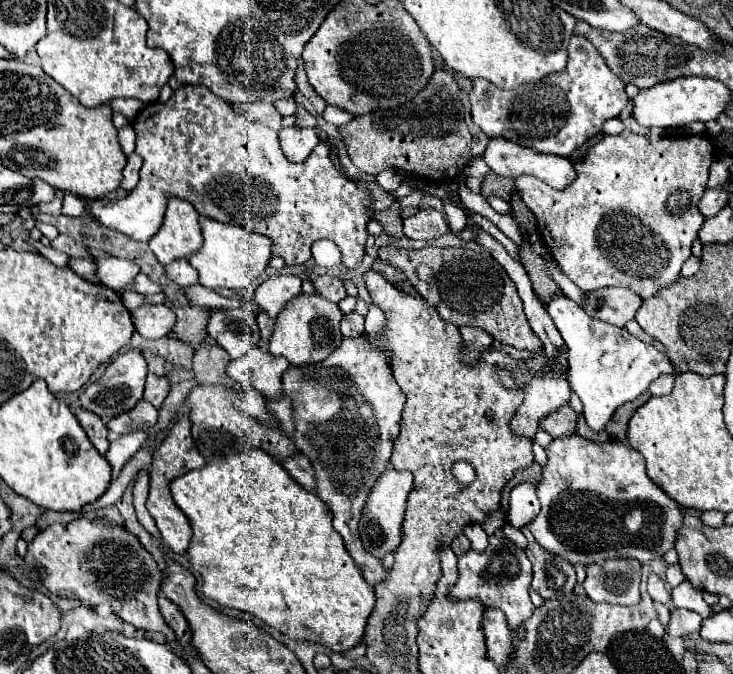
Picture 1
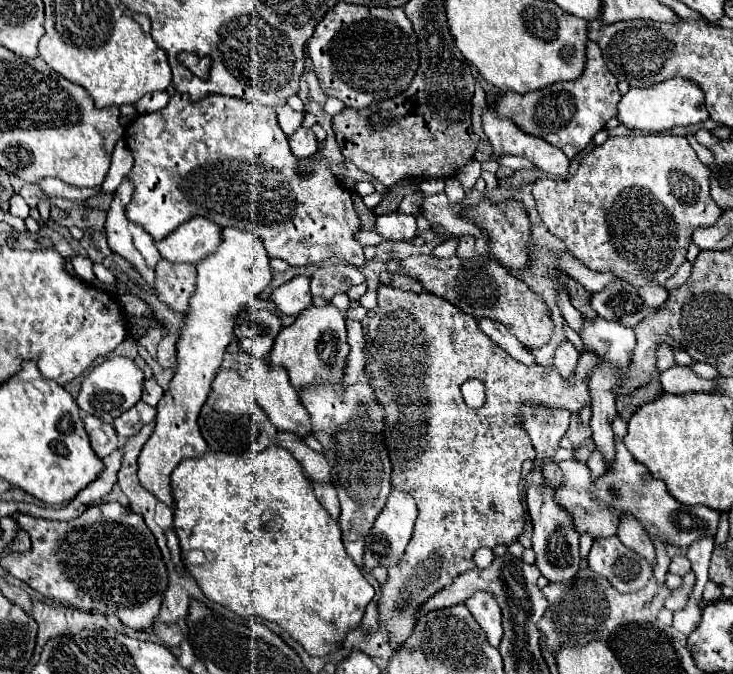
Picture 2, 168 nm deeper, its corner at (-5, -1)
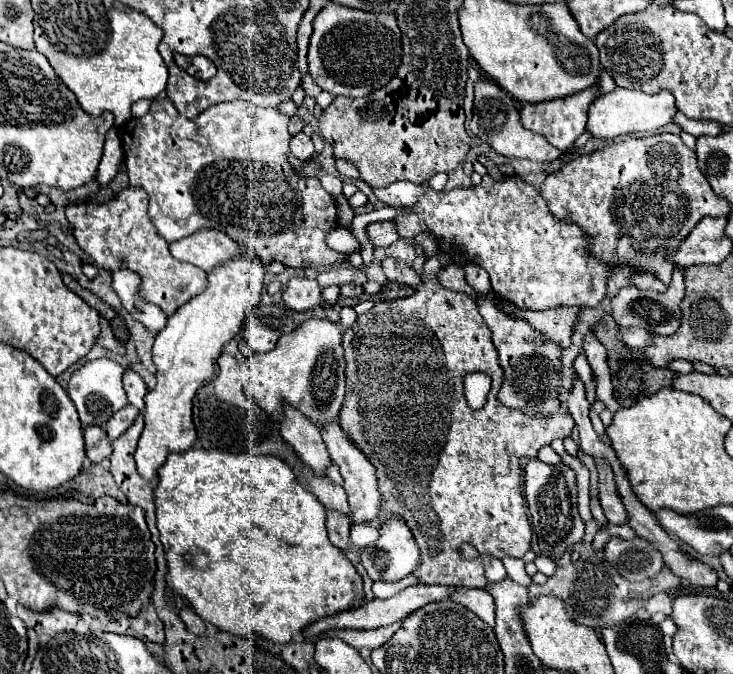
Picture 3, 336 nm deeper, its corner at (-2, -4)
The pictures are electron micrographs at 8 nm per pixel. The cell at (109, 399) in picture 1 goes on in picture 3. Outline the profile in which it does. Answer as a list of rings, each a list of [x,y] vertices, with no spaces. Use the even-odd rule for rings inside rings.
[[[108,358],[88,362],[74,372],[74,376],[70,378],[68,396],[74,402],[78,416],[80,416],[84,426],[88,426],[88,424],[104,426],[120,408],[124,408],[128,404],[128,396],[124,390],[122,376],[124,376],[124,368],[118,362],[108,360]]]

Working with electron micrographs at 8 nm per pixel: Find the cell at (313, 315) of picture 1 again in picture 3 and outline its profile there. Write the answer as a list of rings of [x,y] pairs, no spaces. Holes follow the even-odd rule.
[[[310,318],[294,332],[284,334],[276,348],[266,354],[254,352],[242,366],[244,388],[264,412],[280,420],[282,402],[298,408],[314,424],[322,426],[338,418],[346,388],[346,360],[342,348],[342,328],[326,318]]]

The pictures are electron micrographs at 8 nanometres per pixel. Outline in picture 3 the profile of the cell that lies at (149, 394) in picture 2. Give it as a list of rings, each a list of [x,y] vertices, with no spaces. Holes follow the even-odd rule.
[[[126,370],[124,374],[124,390],[128,392],[128,400],[132,406],[144,410],[144,396],[148,394],[148,386],[144,382],[144,378],[140,378],[140,374]]]

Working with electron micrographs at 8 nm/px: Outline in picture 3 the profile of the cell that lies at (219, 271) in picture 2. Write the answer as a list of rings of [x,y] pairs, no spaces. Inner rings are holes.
[[[244,252],[218,264],[218,268],[208,272],[206,278],[208,288],[168,318],[166,328],[158,332],[152,348],[154,364],[158,368],[158,384],[146,396],[146,424],[134,454],[138,474],[150,482],[156,480],[156,472],[166,462],[168,454],[186,452],[194,446],[196,430],[192,422],[192,400],[198,388],[218,374],[216,360],[222,354],[222,348],[238,334],[246,312],[258,306],[264,288],[264,264],[256,254]]]

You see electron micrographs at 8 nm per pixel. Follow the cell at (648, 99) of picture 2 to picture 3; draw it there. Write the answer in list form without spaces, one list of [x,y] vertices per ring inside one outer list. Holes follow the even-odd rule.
[[[616,88],[614,92],[602,94],[588,112],[588,124],[586,130],[592,132],[594,138],[602,140],[612,140],[624,134],[648,134],[652,130],[658,130],[666,124],[670,124],[676,116],[676,100],[672,98],[672,92],[662,90],[654,96],[644,94],[640,90],[626,90],[626,88]]]

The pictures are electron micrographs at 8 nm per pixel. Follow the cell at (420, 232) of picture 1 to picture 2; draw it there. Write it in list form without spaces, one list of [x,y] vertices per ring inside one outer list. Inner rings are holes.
[[[403,213],[379,215],[375,227],[375,231],[387,241],[409,241],[413,239],[415,229],[417,229],[417,219],[413,215],[403,215]]]

